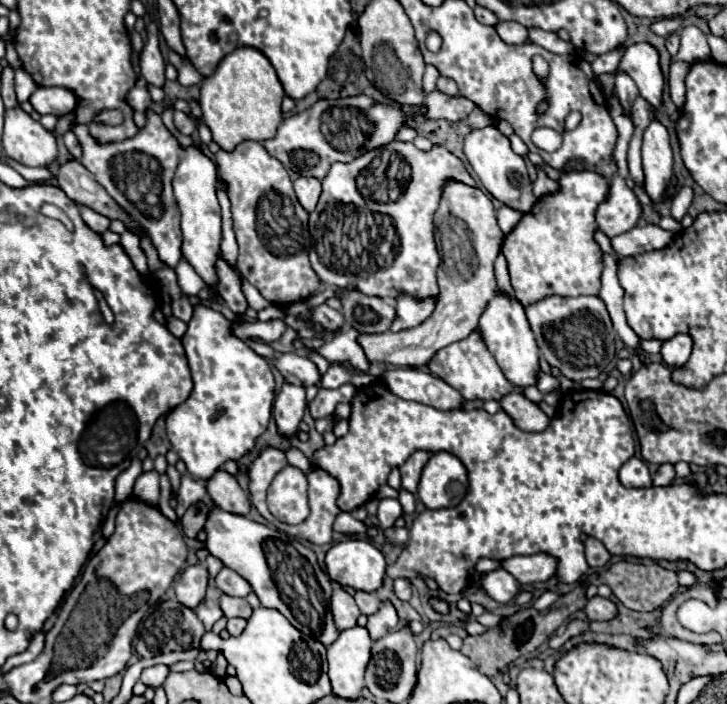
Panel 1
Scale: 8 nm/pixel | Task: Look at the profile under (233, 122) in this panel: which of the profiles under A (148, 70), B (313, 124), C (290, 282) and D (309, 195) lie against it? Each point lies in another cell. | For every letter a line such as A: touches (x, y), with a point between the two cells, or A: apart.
A: apart
B: touches (276, 130)
C: touches (241, 142)
D: apart

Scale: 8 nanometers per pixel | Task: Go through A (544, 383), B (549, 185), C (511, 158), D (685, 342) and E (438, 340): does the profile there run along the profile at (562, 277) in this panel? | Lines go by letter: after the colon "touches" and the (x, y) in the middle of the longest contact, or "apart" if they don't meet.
A: apart
B: touches (553, 192)
C: touches (531, 208)
D: apart
E: touches (502, 243)

